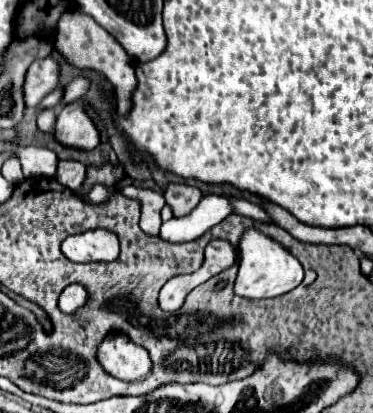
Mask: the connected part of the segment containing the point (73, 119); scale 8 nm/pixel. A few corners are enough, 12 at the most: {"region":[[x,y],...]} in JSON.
{"region":[[82,104],[58,114],[54,140],[88,152],[100,136]]}

